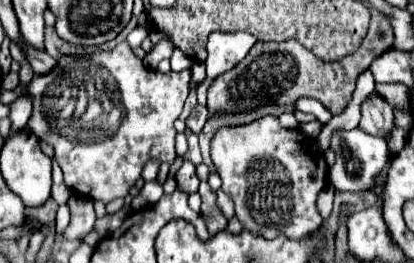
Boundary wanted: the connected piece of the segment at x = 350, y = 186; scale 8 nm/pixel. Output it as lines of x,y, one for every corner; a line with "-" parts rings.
360,128
350,132
334,132
332,150
336,152
336,162
330,168
330,182
340,192
370,192
376,184
378,172
382,172
388,164
390,150
382,136
366,134

